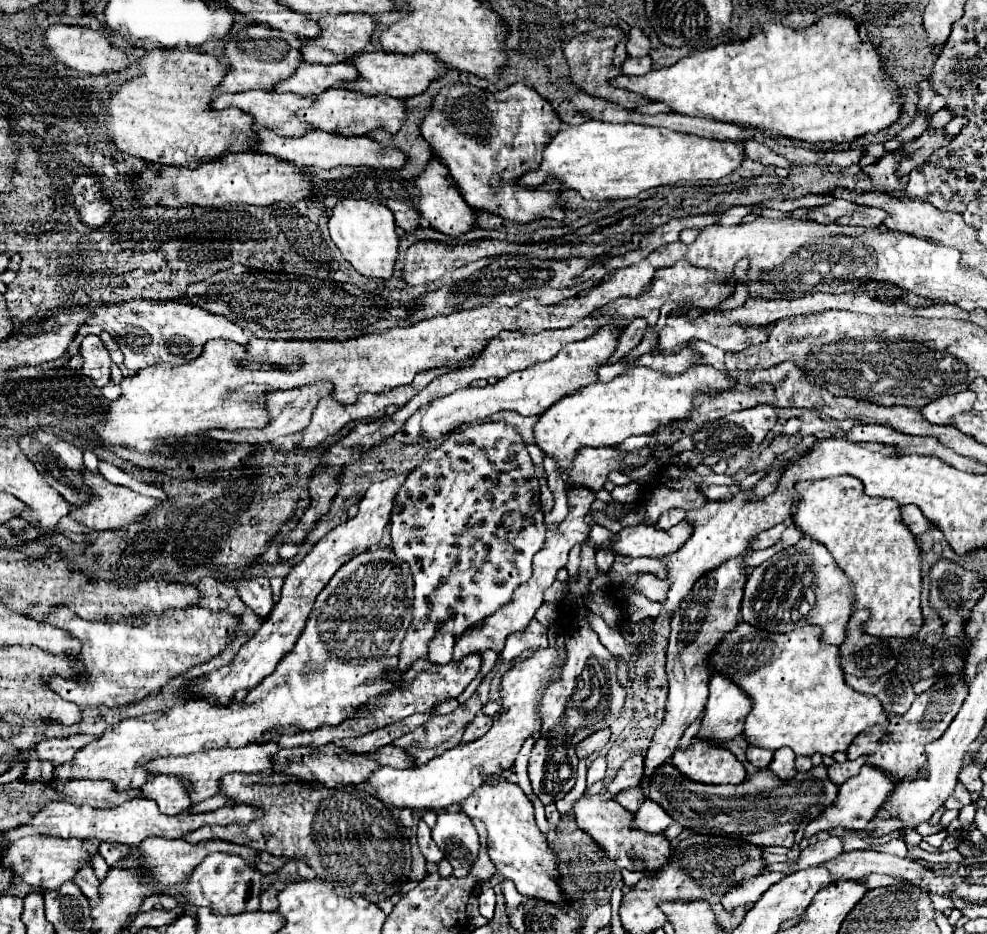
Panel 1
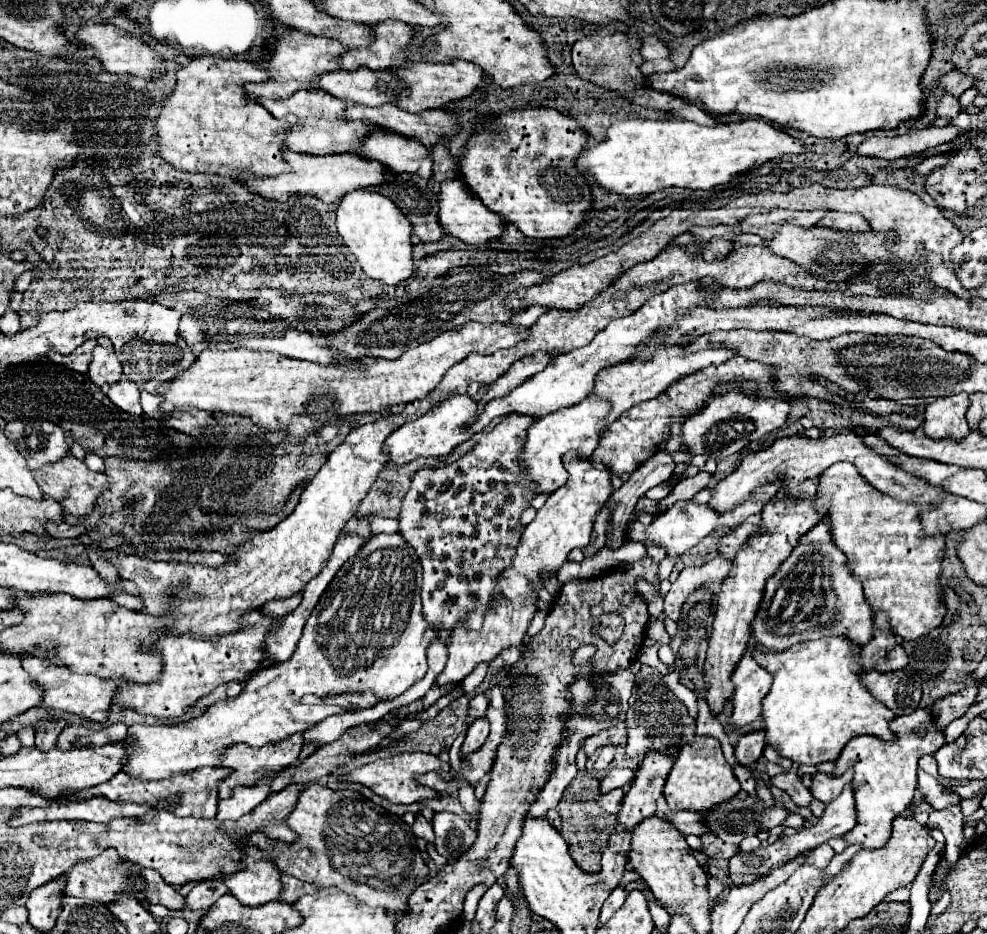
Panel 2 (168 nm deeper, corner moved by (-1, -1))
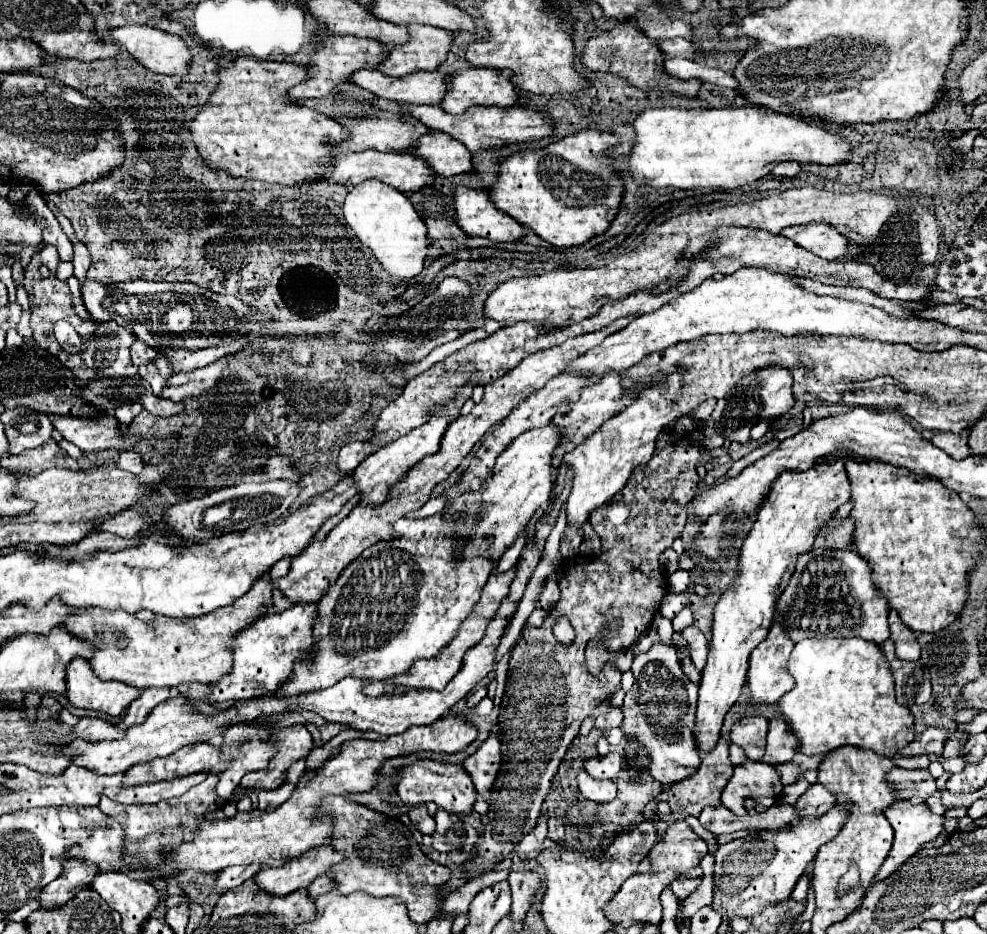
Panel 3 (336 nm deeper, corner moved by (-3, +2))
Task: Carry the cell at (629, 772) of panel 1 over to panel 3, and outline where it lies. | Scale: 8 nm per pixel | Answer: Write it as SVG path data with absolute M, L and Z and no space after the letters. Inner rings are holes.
M607 753L607 755L597 755L593 759L585 761L585 771L595 777L595 779L617 779L621 771L621 755L619 753Z

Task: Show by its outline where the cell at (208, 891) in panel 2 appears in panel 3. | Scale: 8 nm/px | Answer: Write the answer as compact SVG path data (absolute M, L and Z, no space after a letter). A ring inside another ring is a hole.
M259 863L243 865L243 867L227 867L219 873L215 889L235 889L241 883L245 883L247 879L253 879L259 873L259 869L261 869Z

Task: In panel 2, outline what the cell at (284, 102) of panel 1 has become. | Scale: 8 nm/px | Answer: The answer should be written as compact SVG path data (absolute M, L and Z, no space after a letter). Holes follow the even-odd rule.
M299 90L287 100L269 100L269 98L257 98L259 104L263 104L275 118L283 118L287 114L297 116L297 124L285 132L285 146L293 152L305 152L305 154L341 154L349 152L349 146L361 138L361 134L367 134L373 130L373 126L365 126L365 122L345 122L341 118L347 102L341 98L333 98L331 94L325 94L323 90Z

